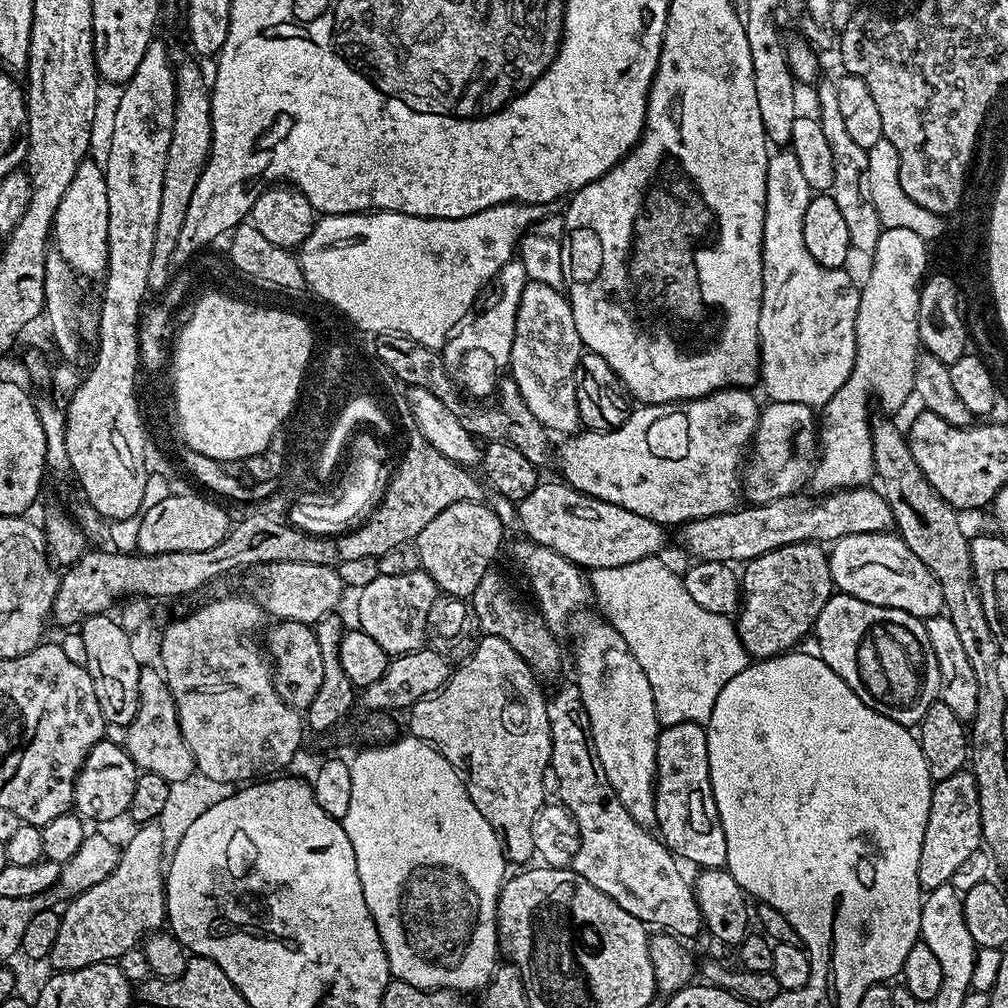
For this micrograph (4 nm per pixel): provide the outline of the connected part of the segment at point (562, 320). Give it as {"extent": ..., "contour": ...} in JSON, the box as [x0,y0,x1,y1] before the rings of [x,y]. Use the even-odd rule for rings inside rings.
{"extent":[506,280,581,434],"contour":[[[529,280],[520,291],[514,342],[512,347],[507,349],[506,356],[512,363],[510,376],[517,383],[521,398],[525,400],[534,418],[538,418],[538,422],[547,428],[549,433],[572,434],[581,427],[576,397],[576,375],[580,366],[581,351],[578,326],[574,326],[572,303],[567,295],[554,286],[546,286],[541,280]]]}

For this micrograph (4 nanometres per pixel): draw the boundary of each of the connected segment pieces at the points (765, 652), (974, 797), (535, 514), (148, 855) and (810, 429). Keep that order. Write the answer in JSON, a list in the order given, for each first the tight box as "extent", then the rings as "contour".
[{"extent":[735,543,834,658],"contour":[[[819,543],[787,544],[778,550],[770,550],[758,558],[747,561],[742,572],[742,607],[735,621],[742,646],[749,657],[767,658],[781,656],[783,652],[793,651],[804,635],[811,633],[816,627],[818,614],[822,614],[822,606],[834,595],[834,587],[828,565],[828,552]]]},{"extent":[918,770,982,890],"contour":[[[961,770],[950,774],[950,778],[935,781],[930,798],[930,818],[926,818],[926,834],[922,834],[922,854],[918,854],[918,882],[921,889],[931,890],[949,883],[952,875],[975,854],[981,851],[982,818],[978,810],[978,786],[971,771]]]},{"extent":[517,480,664,570],"contour":[[[558,480],[541,481],[529,497],[519,501],[517,509],[519,527],[527,539],[554,550],[582,570],[629,565],[657,555],[664,544],[663,525],[613,503],[584,495]]]},{"extent":[50,822,168,972],"contour":[[[153,822],[151,824],[141,824],[135,829],[136,833],[128,840],[128,845],[123,845],[120,853],[120,861],[118,866],[114,866],[114,870],[106,877],[102,878],[102,882],[98,882],[94,886],[90,886],[90,890],[86,890],[80,896],[71,897],[67,901],[68,909],[63,909],[60,925],[58,926],[58,938],[54,941],[52,947],[52,954],[50,957],[50,964],[53,964],[53,969],[56,972],[73,972],[82,966],[94,966],[95,964],[102,964],[105,962],[119,961],[122,954],[126,954],[131,948],[137,947],[145,938],[159,933],[165,927],[166,917],[168,915],[168,907],[166,906],[166,898],[164,897],[164,881],[166,879],[166,848],[164,852],[164,832],[160,829],[159,823]]]},{"extent":[742,400,818,504],"contour":[[[773,400],[771,402],[765,403],[760,410],[760,421],[758,422],[758,426],[756,427],[756,433],[752,435],[752,442],[750,445],[750,459],[747,461],[746,469],[744,472],[744,479],[742,482],[742,492],[746,497],[749,496],[749,501],[752,504],[765,504],[766,502],[770,502],[771,500],[777,500],[778,498],[782,498],[783,496],[794,496],[797,495],[801,491],[803,484],[804,487],[809,483],[810,477],[812,475],[812,469],[814,467],[814,444],[812,444],[808,440],[800,440],[796,441],[795,436],[812,436],[815,437],[818,432],[818,420],[814,415],[814,409],[810,406],[802,406],[802,402],[778,402],[777,400]]]}]

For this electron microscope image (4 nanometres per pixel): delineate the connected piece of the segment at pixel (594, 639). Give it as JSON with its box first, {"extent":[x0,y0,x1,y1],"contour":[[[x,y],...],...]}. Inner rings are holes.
{"extent":[574,610,662,825],"contour":[[[588,610],[581,611],[575,617],[575,624],[576,677],[574,677],[574,683],[582,694],[582,706],[586,706],[586,714],[590,718],[590,730],[594,738],[598,762],[602,762],[602,770],[618,802],[622,802],[622,806],[630,810],[630,816],[639,824],[655,825],[656,755],[662,725],[654,706],[654,690],[650,690],[650,682],[646,679],[642,666],[638,666],[638,658],[630,654],[630,646],[626,646],[622,634],[618,634],[618,630],[614,630],[612,624],[599,615],[591,616]]]}

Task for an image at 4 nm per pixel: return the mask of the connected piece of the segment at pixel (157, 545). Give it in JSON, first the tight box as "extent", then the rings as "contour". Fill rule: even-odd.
{"extent":[137,493,230,556],"contour":[[[171,493],[162,502],[155,503],[141,515],[137,551],[153,556],[162,553],[210,550],[227,534],[230,521],[227,509],[205,495]]]}

